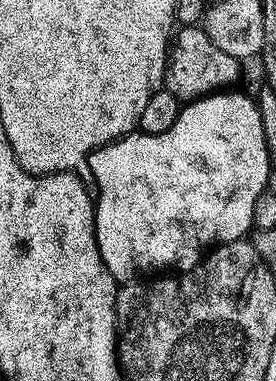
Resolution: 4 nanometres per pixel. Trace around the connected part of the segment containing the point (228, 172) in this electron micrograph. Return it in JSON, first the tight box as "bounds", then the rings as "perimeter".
{"bounds":[88,98,253,281],"perimeter":[[[204,98],[185,102],[178,113],[178,121],[174,121],[166,133],[122,135],[88,154],[94,184],[98,249],[106,269],[110,269],[118,281],[135,280],[143,276],[140,275],[143,271],[164,273],[167,267],[173,267],[176,273],[191,271],[200,263],[205,249],[244,239],[246,233],[253,230],[252,221],[246,221],[240,163],[222,163],[222,157],[218,157],[218,163],[192,163],[194,157],[188,153],[188,147],[192,147],[188,143],[194,143],[194,125],[200,125],[208,109],[212,109],[212,105]]]}

